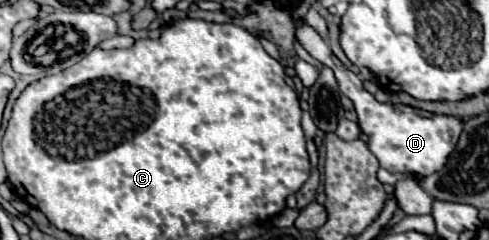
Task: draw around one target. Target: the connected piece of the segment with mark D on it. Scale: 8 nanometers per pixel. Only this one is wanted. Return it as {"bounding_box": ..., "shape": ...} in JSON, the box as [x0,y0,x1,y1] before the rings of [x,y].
{"bounding_box":[291,18,461,176],"shape":[[[291,18],[295,24],[295,36],[301,42],[301,46],[321,64],[329,66],[335,72],[335,78],[339,82],[341,92],[353,102],[359,126],[363,134],[369,138],[369,150],[377,156],[381,168],[397,174],[397,172],[411,172],[411,174],[423,174],[429,176],[437,172],[447,162],[449,152],[453,152],[453,144],[457,144],[457,136],[461,134],[461,120],[455,116],[433,116],[431,112],[417,110],[405,104],[381,104],[375,100],[373,94],[365,92],[361,80],[357,74],[353,74],[347,66],[341,64],[341,60],[331,52],[329,44],[317,34],[315,28],[311,28],[303,18]]]}

